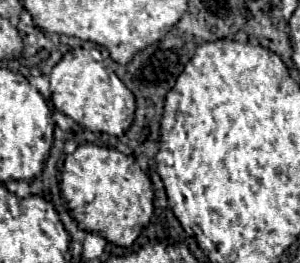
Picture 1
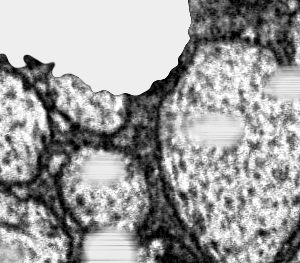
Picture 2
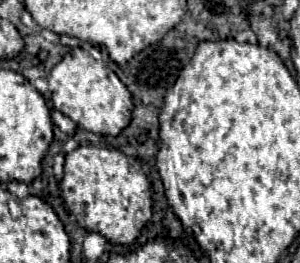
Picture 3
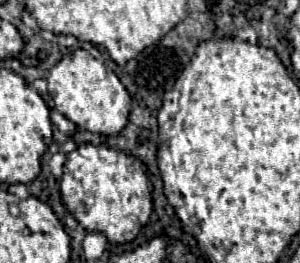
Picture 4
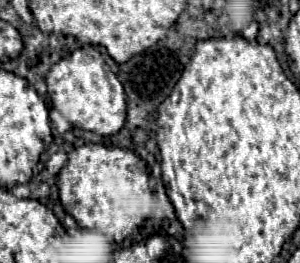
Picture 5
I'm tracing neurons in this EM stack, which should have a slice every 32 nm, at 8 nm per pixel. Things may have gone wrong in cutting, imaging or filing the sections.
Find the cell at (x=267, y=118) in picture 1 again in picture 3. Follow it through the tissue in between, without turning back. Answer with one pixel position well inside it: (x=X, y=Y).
(x=241, y=151)

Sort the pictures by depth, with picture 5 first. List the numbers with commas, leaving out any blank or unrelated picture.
5, 2, 4, 3, 1

